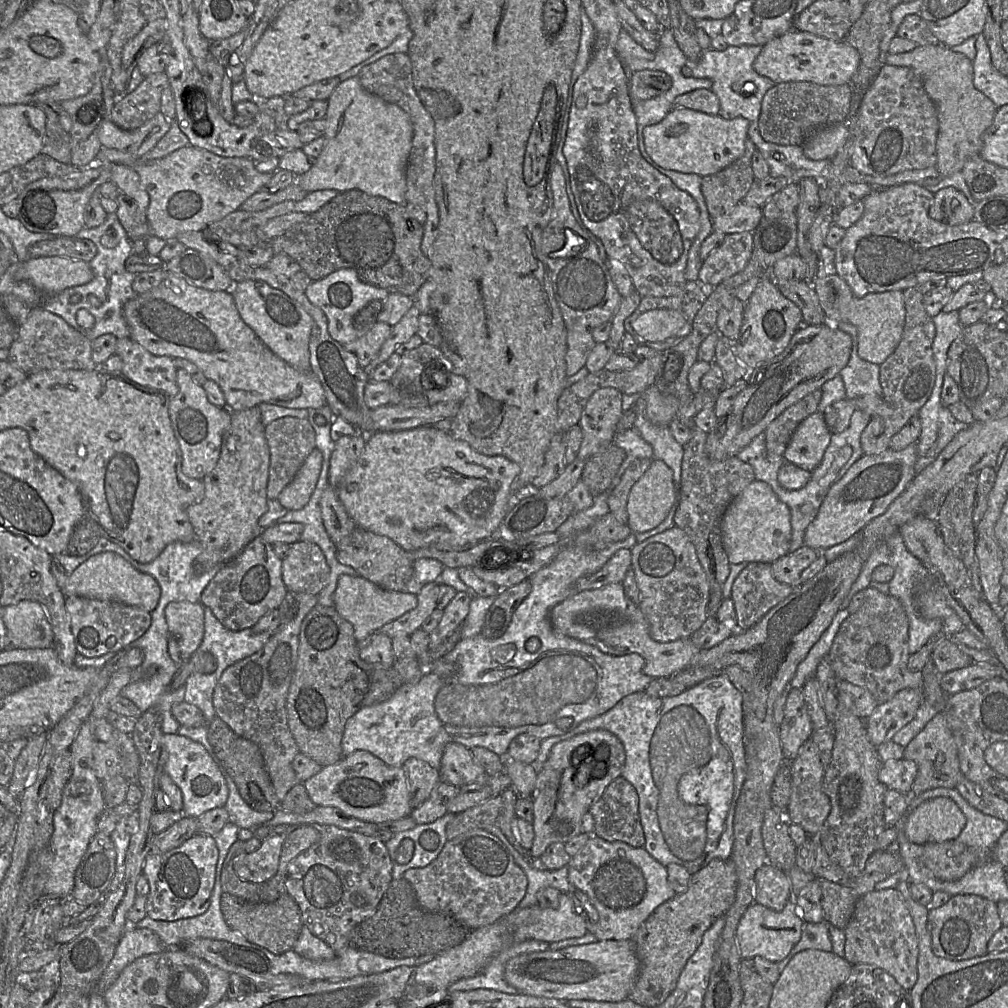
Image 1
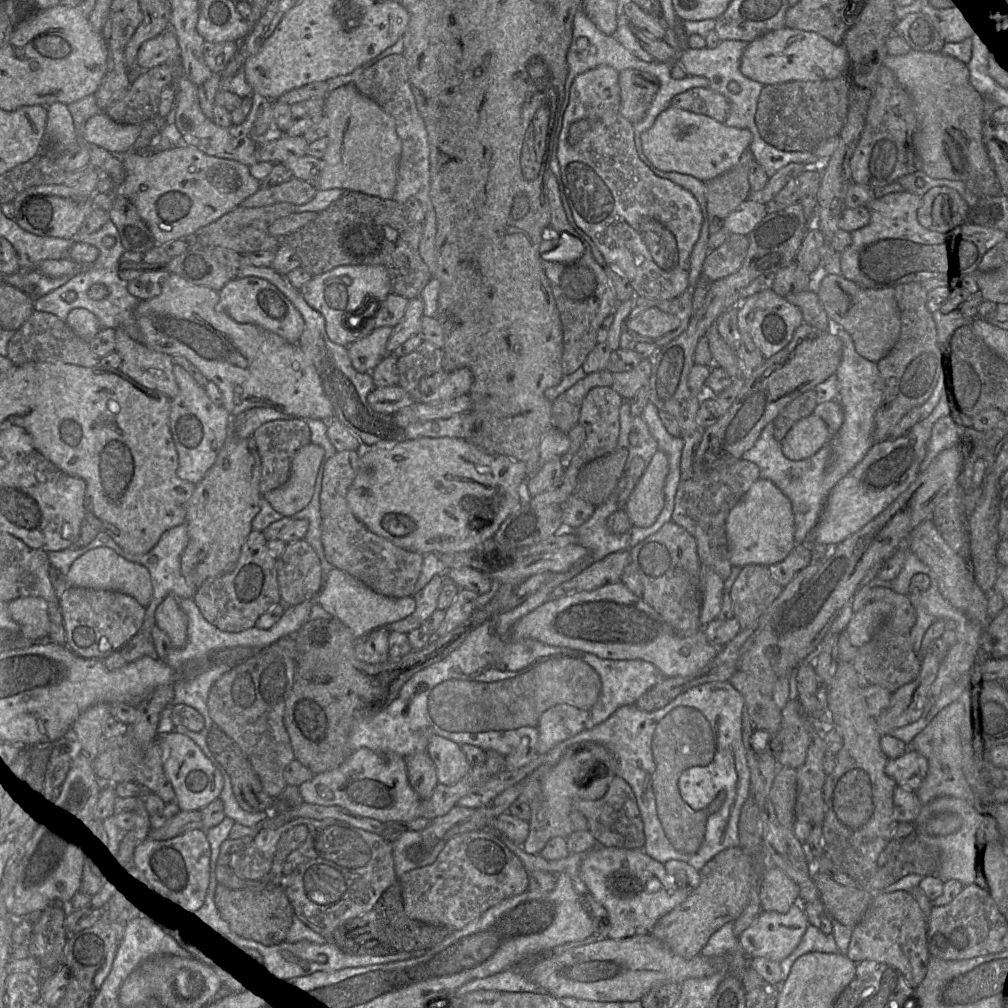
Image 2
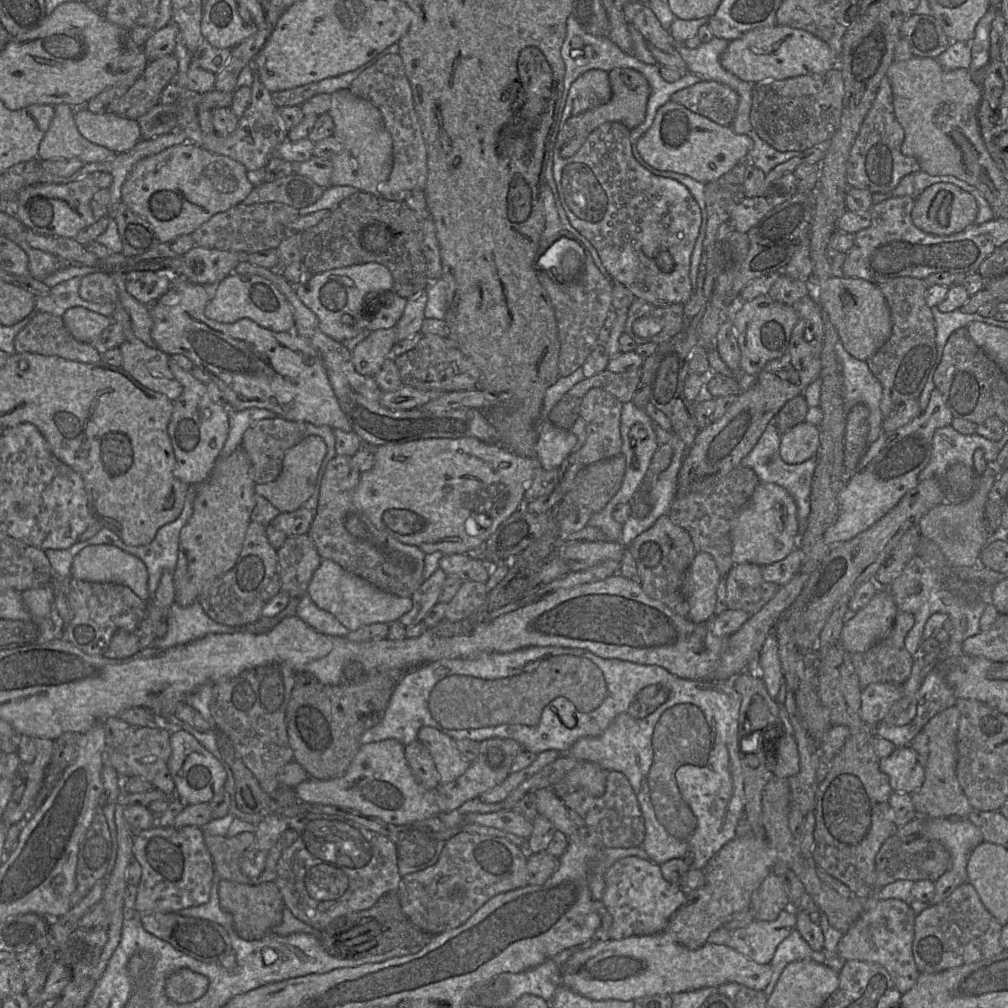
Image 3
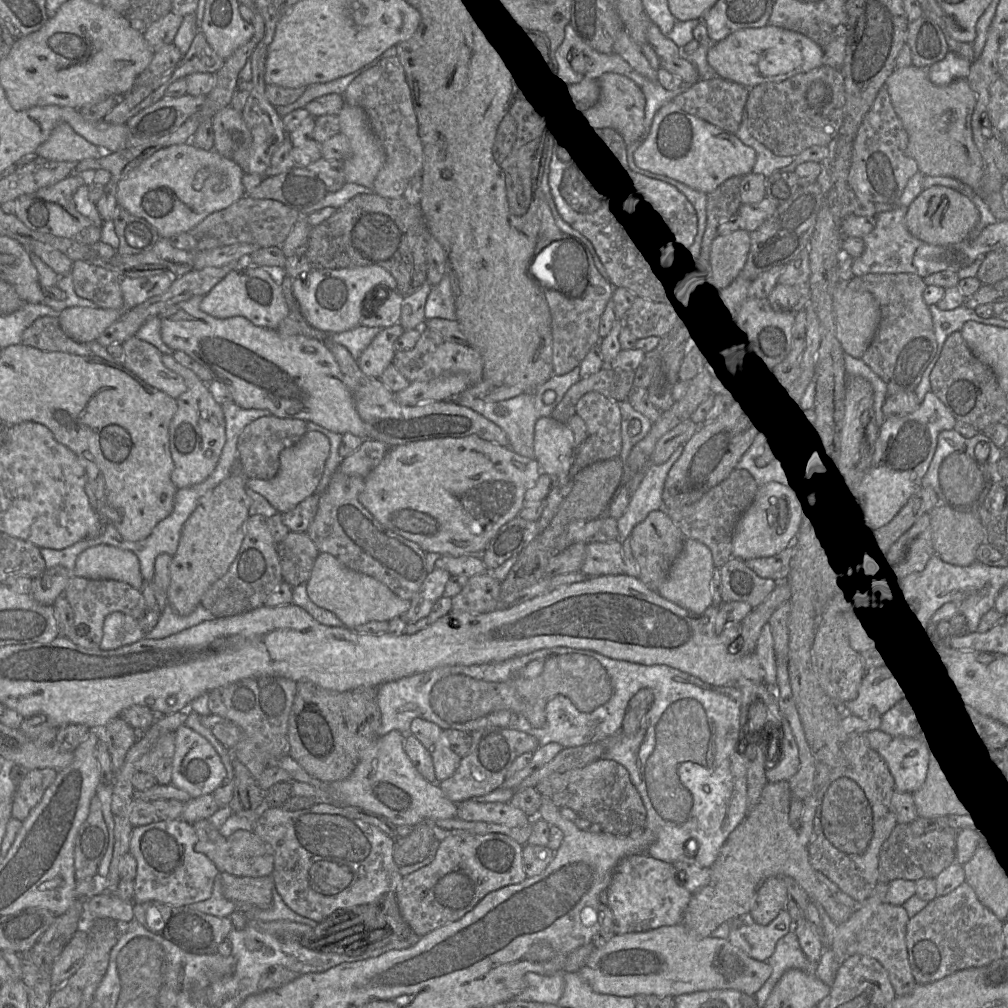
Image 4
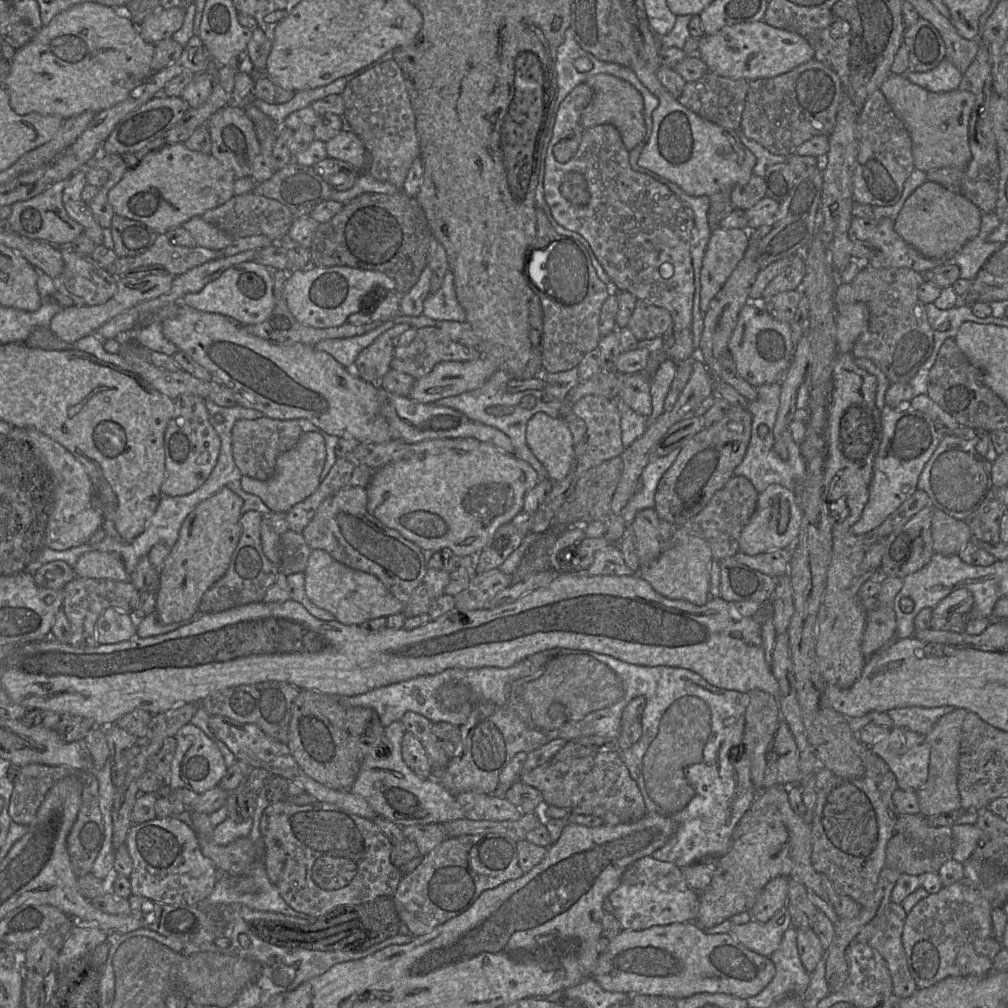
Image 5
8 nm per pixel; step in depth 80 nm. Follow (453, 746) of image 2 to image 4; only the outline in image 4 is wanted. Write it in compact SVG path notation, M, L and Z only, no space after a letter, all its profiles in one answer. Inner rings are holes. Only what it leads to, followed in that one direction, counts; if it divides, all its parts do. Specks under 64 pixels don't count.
M415 718L410 733L429 751L437 783L450 778L458 769L461 757L449 747L443 729L431 721Z

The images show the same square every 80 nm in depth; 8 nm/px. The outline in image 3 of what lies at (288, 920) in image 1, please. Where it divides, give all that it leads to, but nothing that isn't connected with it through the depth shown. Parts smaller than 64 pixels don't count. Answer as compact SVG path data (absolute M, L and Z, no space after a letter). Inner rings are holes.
M220 879L218 896L221 908L233 918L233 928L244 940L260 940L282 921L285 904L275 882L246 885Z

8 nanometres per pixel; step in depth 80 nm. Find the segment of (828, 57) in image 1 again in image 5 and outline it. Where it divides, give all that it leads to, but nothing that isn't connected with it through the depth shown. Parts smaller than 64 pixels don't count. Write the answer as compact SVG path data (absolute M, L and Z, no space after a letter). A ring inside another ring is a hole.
M764 21L743 22L726 26L714 34L704 34L699 39L698 57L707 65L709 72L730 79L747 81L772 78L814 58L811 45L797 33L768 25Z

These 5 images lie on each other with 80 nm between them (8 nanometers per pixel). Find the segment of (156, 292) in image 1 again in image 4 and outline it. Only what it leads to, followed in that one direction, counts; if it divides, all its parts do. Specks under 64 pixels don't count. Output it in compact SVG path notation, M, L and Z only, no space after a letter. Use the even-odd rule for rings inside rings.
M201 295L193 296L192 298L179 302L160 313L157 317L159 317L161 320L161 338L163 342L173 351L185 352L193 360L209 370L212 373L214 380L219 380L224 383L231 392L233 402L235 404L244 409L268 410L271 415L279 418L301 419L306 422L313 422L329 431L338 433L340 435L351 433L362 439L368 439L365 424L355 409L352 395L344 383L343 374L340 370L340 367L330 350L327 348L326 343L319 341L318 339L308 338L302 335L284 336L279 334L276 330L256 326L248 319L241 316L224 319L213 317L201 311L200 303L202 299L203 296Z

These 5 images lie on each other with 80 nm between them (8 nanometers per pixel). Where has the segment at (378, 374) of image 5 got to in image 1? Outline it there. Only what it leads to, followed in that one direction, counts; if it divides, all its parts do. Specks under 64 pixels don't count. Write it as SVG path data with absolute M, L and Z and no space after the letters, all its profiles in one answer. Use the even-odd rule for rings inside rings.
M375 319L373 326L361 337L342 345L354 354L359 367L364 369L378 355L381 346L391 332L391 326Z

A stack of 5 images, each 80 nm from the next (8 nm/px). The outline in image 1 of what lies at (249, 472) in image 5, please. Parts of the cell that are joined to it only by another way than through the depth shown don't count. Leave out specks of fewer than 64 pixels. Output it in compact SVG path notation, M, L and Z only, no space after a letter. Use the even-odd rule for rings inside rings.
M282 417L265 426L265 438L270 452L269 476L266 496L276 500L293 480L307 456L315 448L315 432L307 419Z

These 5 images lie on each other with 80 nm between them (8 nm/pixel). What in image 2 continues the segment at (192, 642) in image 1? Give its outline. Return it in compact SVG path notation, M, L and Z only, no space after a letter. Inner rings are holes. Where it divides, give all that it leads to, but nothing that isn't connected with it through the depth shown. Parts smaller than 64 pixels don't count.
M168 594L155 612L156 625L170 637L174 648L187 643L188 617L179 605L179 599Z

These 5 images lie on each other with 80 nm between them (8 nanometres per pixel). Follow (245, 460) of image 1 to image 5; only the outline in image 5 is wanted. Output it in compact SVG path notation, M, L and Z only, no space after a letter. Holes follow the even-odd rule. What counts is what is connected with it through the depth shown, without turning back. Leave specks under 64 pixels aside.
M227 487L201 502L182 524L179 539L159 572L155 615L162 624L190 622L202 597L227 572L241 537L243 499Z

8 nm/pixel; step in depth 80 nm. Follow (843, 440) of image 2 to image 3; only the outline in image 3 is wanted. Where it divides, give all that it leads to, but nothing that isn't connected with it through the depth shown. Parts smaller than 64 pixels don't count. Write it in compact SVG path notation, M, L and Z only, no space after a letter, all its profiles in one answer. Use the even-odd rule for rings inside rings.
M839 339L835 345L836 354L842 366L842 397L844 410L847 414L852 407L857 404L865 405L869 410L869 433L868 446L878 439L883 432L882 423L884 417L880 409L883 388L880 381L870 371L867 362L854 358L844 348L843 343ZM776 416L768 423L763 434L753 449L741 460L740 465L752 469L760 483L774 483L783 487L794 499L797 506L797 519L799 524L799 537L807 526L808 516L811 510L810 494L811 482L816 468L816 454L810 459L798 463L787 464L780 456L780 443L782 435L776 426Z

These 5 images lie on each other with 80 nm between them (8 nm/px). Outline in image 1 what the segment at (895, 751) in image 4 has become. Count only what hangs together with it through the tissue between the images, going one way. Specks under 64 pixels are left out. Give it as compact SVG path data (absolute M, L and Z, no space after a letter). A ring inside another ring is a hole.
M902 758L882 763L878 778L887 790L891 789L911 796L911 788L917 772L918 767L915 762Z

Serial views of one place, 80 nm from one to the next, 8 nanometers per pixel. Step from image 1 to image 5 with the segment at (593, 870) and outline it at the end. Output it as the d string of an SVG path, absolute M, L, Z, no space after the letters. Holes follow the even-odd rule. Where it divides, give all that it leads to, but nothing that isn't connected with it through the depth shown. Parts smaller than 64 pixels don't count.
M643 857L623 873L619 886L608 896L622 930L639 931L653 926L696 922L699 895L686 883L680 867L673 863Z

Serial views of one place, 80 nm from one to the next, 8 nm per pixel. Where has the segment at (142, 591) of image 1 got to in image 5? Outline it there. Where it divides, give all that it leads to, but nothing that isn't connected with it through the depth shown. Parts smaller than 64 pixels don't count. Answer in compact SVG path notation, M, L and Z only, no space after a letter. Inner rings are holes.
M87 552L78 559L74 568L76 576L80 578L131 581L130 574L117 553Z

